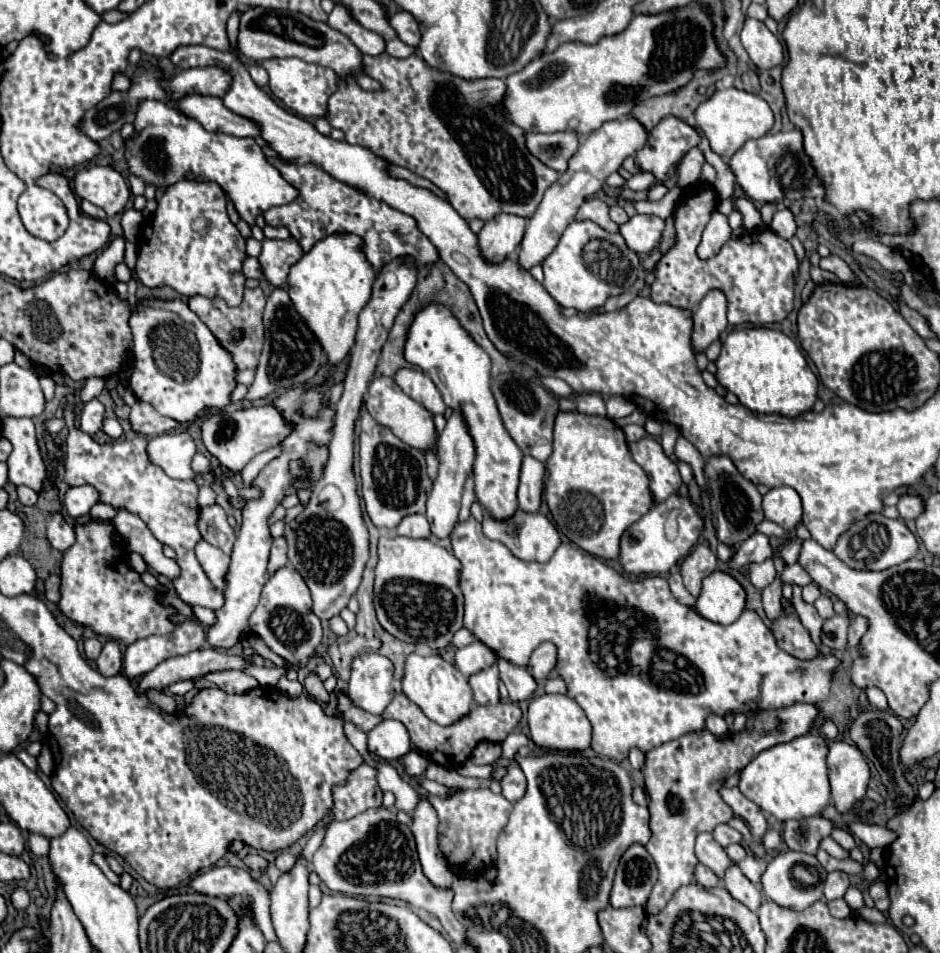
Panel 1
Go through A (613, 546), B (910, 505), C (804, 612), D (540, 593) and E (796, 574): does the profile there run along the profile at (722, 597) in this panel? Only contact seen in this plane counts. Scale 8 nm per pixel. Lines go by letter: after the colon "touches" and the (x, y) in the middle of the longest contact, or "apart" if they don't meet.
A: apart
B: apart
C: apart
D: touches (715, 621)
E: apart

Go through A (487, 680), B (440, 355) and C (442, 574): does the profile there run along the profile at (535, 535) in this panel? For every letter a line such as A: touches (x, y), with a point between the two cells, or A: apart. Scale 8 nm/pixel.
A: apart
B: touches (500, 519)
C: apart

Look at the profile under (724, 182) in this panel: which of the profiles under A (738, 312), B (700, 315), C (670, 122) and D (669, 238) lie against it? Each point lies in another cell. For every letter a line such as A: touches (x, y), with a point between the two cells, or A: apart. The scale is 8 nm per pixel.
A: touches (716, 191)
B: apart
C: touches (695, 131)
D: apart

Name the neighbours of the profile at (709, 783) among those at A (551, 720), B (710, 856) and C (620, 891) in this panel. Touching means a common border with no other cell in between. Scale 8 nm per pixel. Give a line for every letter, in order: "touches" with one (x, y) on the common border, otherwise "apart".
A: apart
B: touches (694, 844)
C: touches (657, 873)

